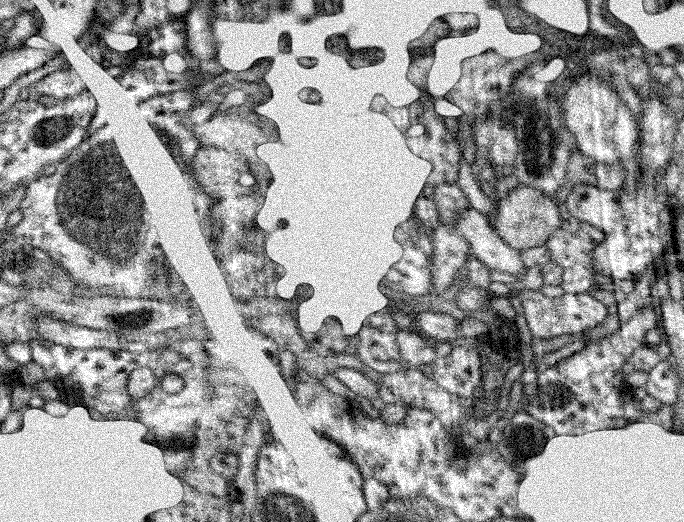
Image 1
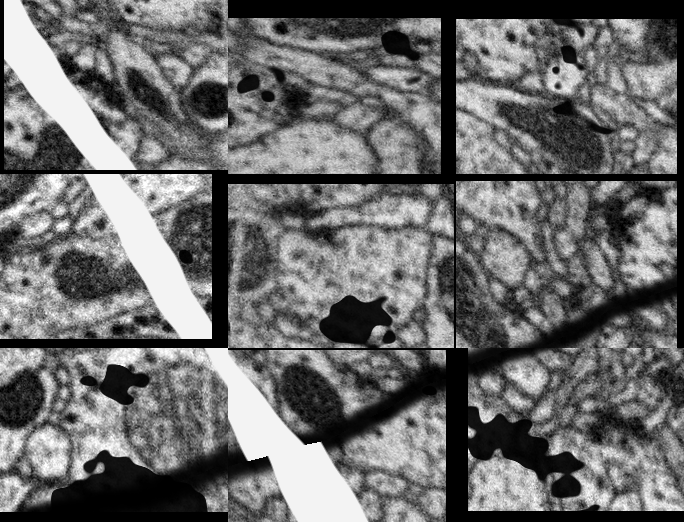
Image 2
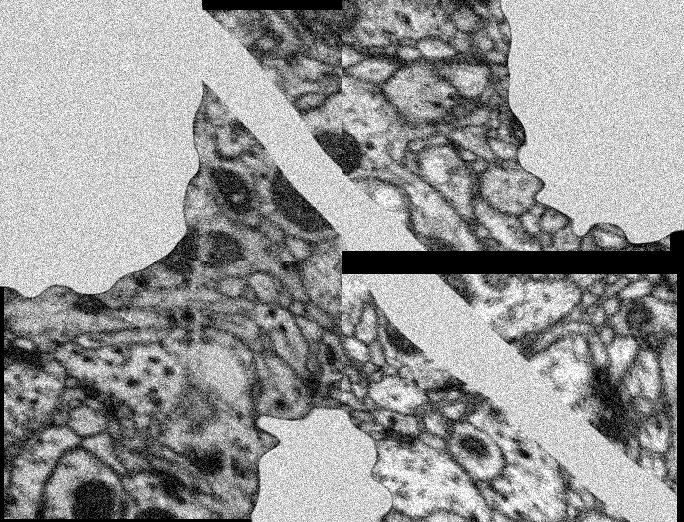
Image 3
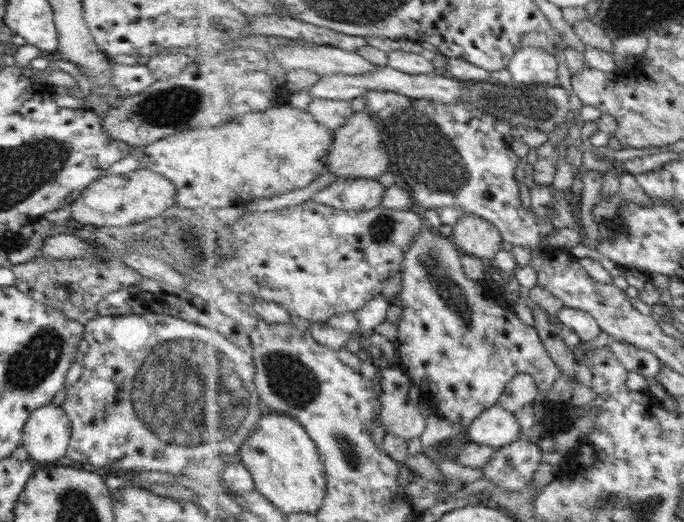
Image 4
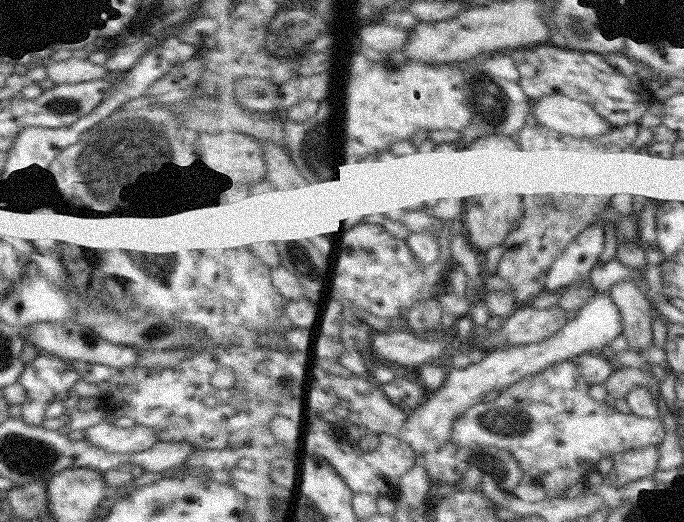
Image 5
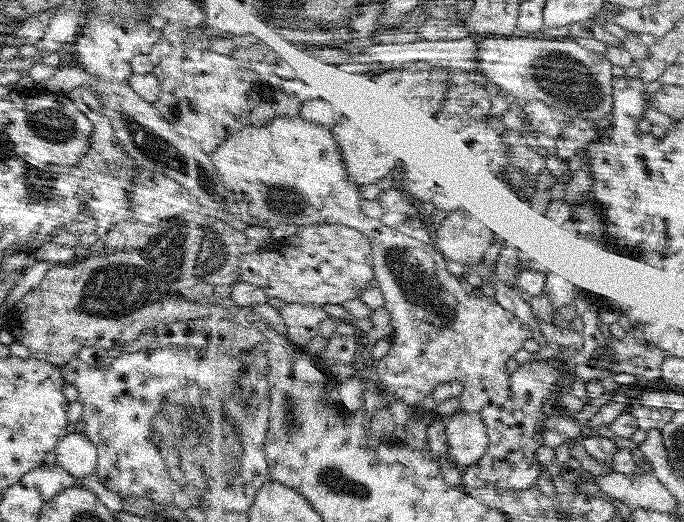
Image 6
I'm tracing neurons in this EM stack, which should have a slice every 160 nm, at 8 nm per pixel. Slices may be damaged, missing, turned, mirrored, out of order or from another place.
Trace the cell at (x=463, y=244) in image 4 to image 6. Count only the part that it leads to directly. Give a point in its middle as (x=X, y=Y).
(x=464, y=239)

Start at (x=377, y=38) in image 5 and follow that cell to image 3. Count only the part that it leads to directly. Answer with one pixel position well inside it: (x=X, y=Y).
(x=377, y=72)

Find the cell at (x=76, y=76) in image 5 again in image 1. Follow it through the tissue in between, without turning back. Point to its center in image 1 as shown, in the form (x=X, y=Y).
(x=65, y=84)

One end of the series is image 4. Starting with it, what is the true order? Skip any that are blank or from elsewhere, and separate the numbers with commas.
4, 2, 6, 3, 1, 5

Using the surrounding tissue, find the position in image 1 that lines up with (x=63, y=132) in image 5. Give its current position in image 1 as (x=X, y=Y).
(x=49, y=157)

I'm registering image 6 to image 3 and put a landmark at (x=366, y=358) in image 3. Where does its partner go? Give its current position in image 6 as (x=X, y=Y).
(x=386, y=320)

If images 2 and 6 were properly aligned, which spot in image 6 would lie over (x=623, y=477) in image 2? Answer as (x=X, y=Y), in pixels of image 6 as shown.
(x=569, y=515)

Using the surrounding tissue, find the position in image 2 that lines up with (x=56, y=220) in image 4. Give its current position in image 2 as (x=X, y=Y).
(x=44, y=234)

